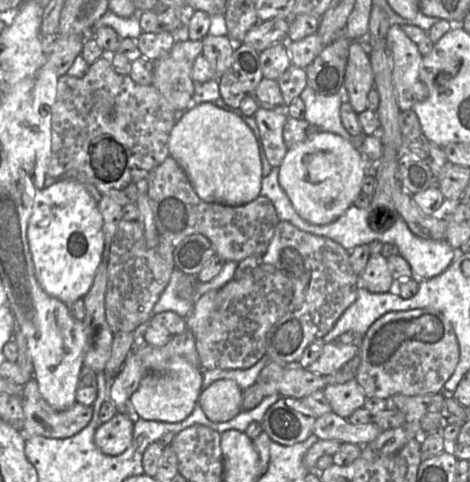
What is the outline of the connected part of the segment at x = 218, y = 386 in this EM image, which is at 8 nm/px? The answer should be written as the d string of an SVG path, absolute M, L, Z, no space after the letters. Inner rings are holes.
M217 380L201 392L198 403L212 422L226 422L242 411L242 392L233 380Z

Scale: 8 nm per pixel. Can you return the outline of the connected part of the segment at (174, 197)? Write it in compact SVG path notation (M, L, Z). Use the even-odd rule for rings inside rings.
M170 156L152 172L148 180L147 195L159 236L166 238L173 247L176 247L185 237L192 234L202 234L209 239L216 255L226 262L239 263L247 257L265 253L280 221L272 202L263 196L258 196L255 200L242 206L228 206L202 201L194 191L185 172Z

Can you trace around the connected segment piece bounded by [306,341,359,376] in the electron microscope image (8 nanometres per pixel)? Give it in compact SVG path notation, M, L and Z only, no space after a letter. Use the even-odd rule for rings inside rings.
M332 341L324 345L320 357L306 369L321 376L331 375L357 354L359 354L358 344Z

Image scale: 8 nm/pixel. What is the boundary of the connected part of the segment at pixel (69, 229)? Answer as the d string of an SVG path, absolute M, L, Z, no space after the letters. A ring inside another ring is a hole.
M76 179L43 188L35 197L27 226L35 278L42 290L66 305L89 291L104 249L103 218L98 203Z

